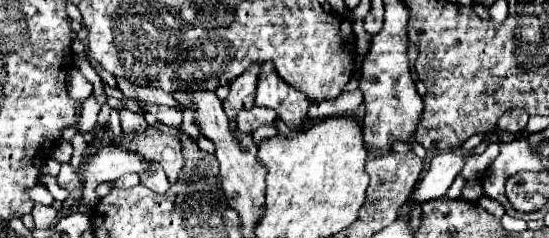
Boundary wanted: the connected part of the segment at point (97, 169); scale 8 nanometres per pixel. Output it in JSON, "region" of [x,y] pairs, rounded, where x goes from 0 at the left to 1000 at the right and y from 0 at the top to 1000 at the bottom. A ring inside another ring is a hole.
{"region":[[[193,609],[157,660],[157,676],[142,710],[142,735],[153,752],[160,811],[175,811],[171,794],[182,769],[208,761],[230,727],[259,727],[259,718],[266,718],[262,660],[255,660],[251,643],[230,634],[222,618]]]}

